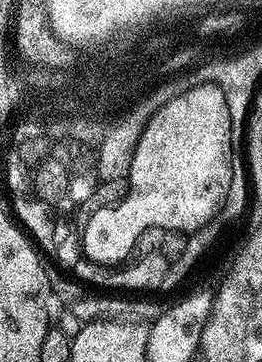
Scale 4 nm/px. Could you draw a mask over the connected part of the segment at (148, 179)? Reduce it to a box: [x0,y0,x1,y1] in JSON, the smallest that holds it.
[105,83,231,250]

